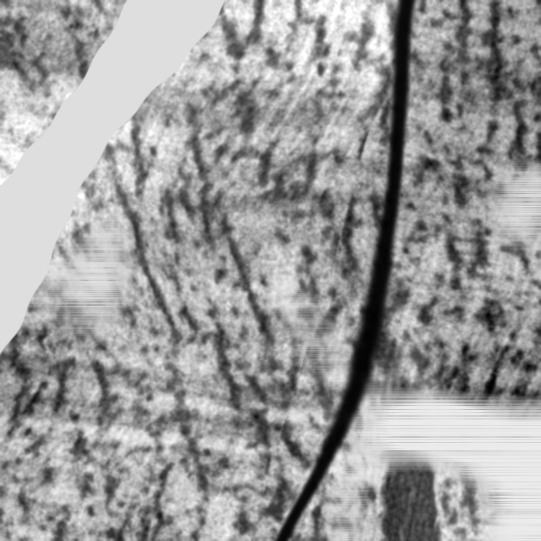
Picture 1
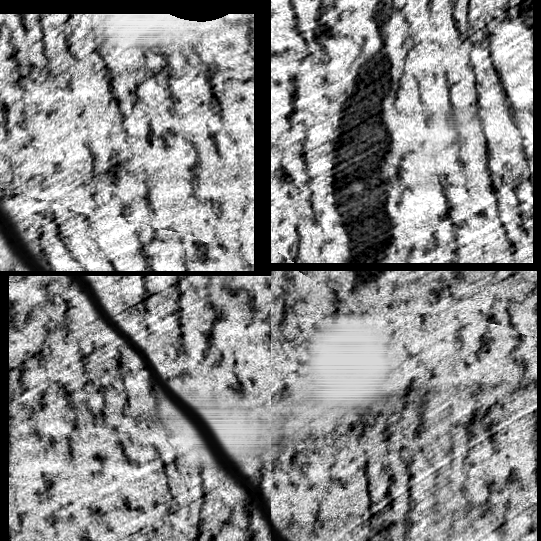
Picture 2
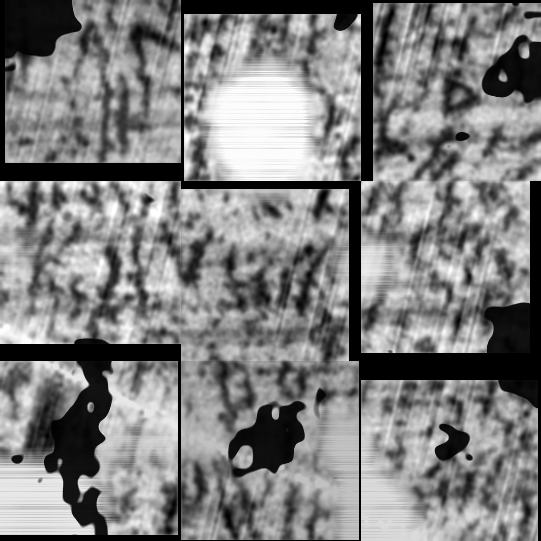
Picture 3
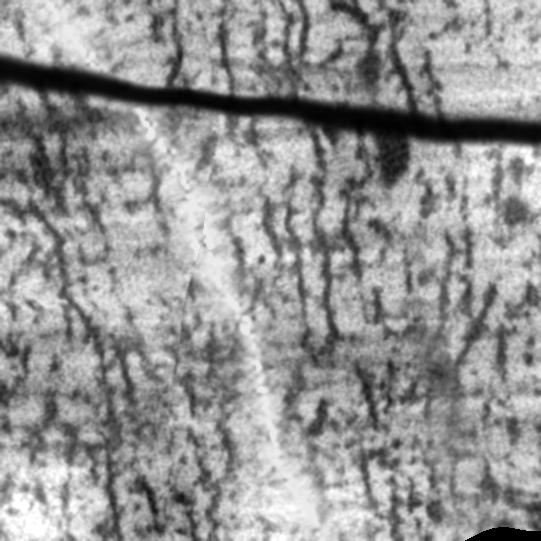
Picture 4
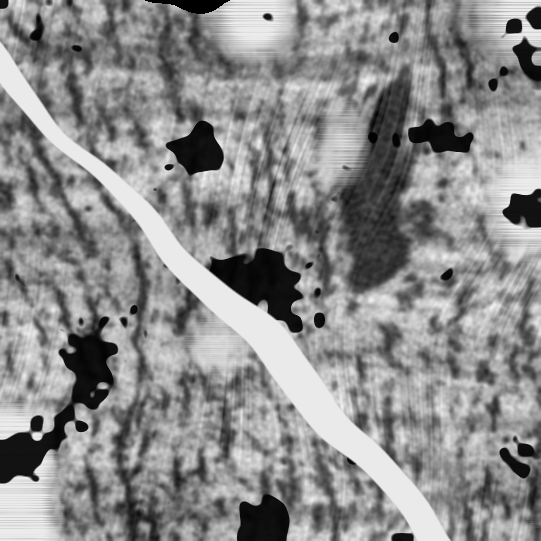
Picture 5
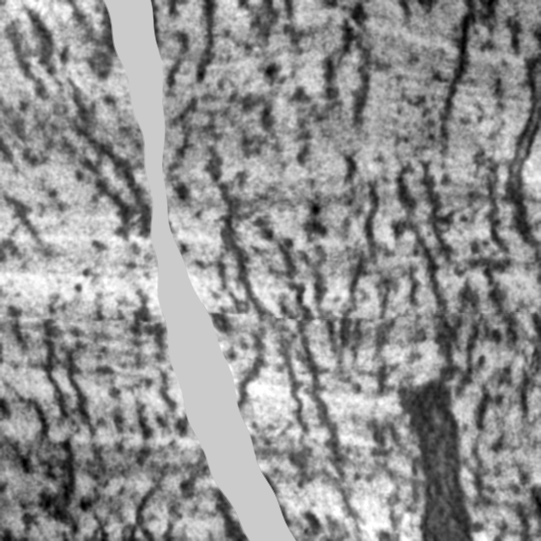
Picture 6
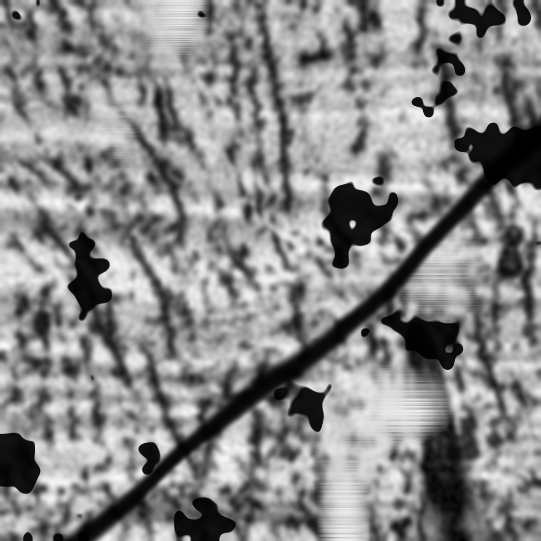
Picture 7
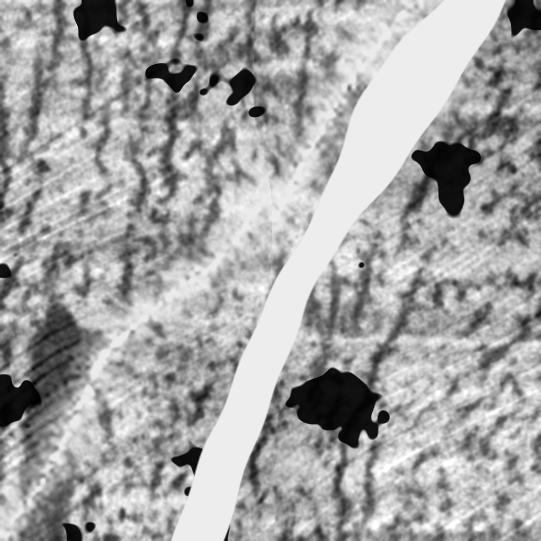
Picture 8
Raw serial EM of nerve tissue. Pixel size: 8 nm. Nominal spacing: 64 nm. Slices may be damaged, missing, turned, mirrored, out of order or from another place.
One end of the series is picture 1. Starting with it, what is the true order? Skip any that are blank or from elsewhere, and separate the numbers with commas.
1, 8, 6, 7, 3, 4, 5, 2

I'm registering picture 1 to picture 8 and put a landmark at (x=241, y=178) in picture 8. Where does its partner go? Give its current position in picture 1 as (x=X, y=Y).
(x=252, y=199)

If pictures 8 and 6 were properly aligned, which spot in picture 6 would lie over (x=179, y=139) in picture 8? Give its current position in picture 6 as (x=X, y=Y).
(x=303, y=186)

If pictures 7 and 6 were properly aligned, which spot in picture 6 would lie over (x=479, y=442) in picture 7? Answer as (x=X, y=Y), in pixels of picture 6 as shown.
(x=486, y=520)

